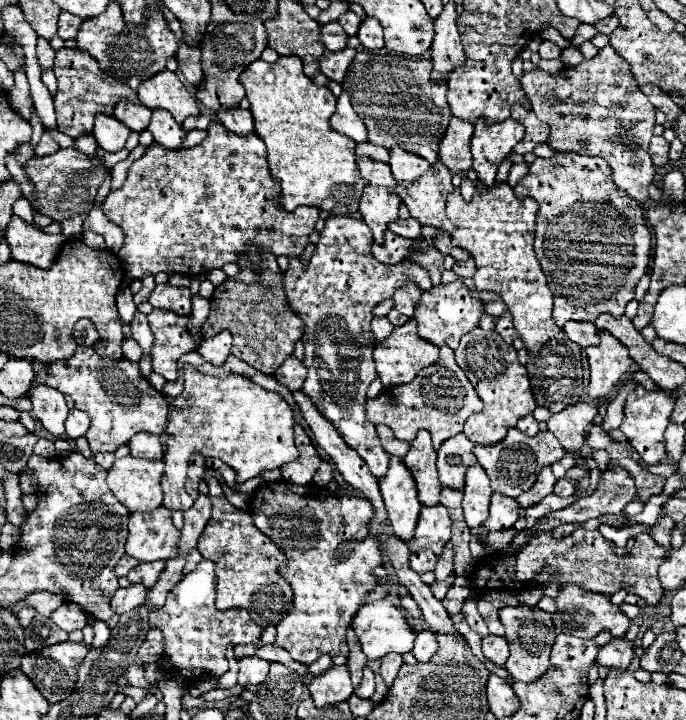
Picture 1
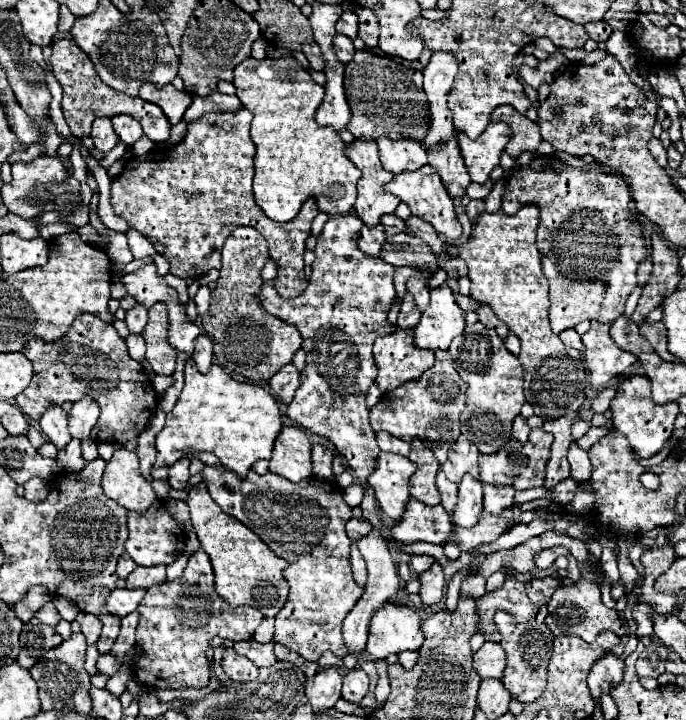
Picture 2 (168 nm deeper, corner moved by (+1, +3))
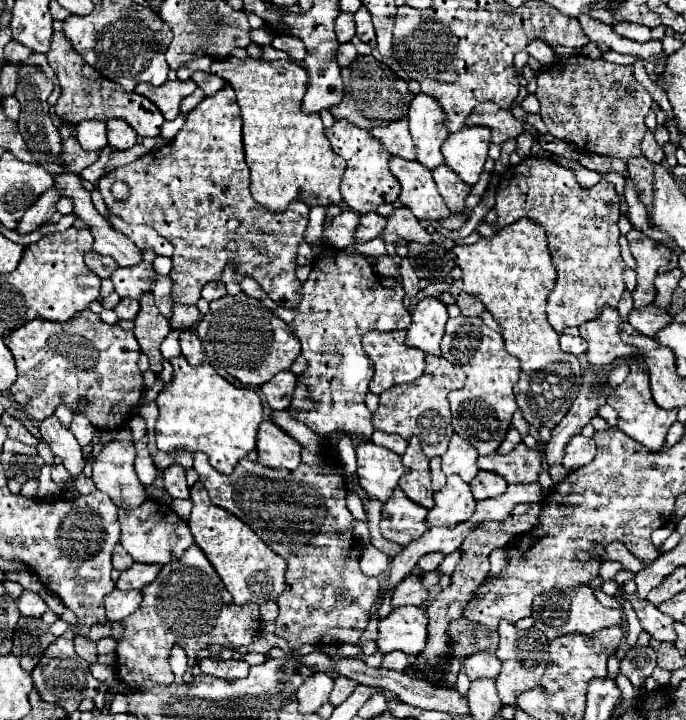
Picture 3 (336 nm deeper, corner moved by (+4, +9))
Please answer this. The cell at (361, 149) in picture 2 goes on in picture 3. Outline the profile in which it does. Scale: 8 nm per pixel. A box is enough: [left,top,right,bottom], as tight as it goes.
[324,120,400,216]

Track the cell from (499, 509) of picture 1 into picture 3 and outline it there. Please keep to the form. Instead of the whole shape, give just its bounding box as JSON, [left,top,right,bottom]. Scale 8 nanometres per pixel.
[470,470,506,500]

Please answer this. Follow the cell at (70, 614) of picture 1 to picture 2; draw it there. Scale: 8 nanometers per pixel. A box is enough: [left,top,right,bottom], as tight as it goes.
[35,602,61,626]

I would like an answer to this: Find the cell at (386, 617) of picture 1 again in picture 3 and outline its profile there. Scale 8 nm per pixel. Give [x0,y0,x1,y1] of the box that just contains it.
[378,606,428,656]

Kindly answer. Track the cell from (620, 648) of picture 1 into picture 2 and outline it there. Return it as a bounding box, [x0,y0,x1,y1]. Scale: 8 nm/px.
[587,652,625,698]

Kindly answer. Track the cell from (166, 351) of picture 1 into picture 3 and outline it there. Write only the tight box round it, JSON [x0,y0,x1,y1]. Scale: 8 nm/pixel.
[134,294,170,374]

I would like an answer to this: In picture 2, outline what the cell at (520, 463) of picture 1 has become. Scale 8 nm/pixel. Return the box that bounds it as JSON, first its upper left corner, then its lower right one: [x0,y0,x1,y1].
[479,428,553,490]

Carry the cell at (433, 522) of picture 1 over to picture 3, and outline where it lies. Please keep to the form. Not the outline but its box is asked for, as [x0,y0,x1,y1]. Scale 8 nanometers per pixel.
[380,488,428,546]

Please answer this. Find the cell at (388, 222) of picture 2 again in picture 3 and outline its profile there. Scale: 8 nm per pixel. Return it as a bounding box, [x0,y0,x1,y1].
[354,214,386,242]

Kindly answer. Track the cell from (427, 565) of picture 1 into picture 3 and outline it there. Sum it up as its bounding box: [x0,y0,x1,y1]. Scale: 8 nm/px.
[418,552,444,572]

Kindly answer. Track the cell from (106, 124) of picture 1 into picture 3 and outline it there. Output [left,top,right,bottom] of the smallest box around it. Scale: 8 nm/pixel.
[76,120,106,150]

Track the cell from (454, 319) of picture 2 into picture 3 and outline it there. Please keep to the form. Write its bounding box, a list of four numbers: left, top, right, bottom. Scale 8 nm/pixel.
[406,298,448,354]

